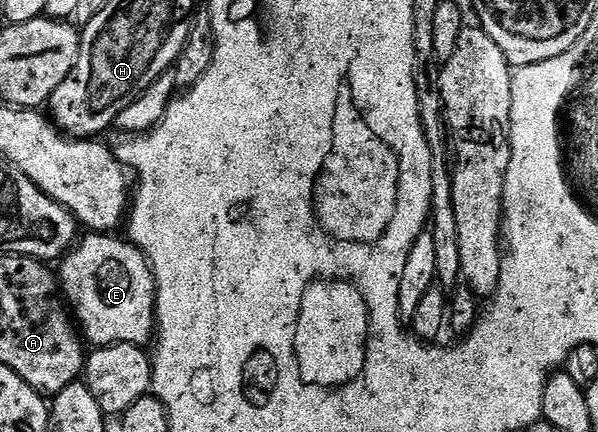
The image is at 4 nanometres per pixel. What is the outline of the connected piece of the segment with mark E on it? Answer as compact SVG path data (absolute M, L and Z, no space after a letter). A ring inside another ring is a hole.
M87 233L84 236L84 239L82 236L75 246L63 256L61 260L63 268L58 268L57 271L58 278L61 280L62 294L81 328L82 338L92 348L108 347L114 343L132 343L146 348L157 334L155 329L155 278L151 272L150 263L126 238L111 239L115 237L107 233Z

